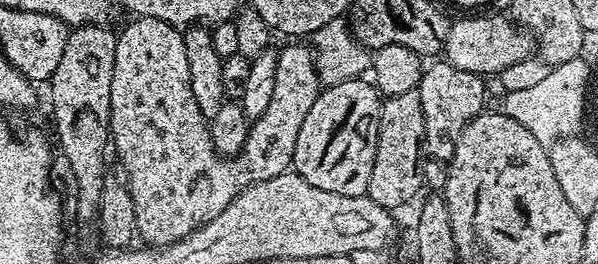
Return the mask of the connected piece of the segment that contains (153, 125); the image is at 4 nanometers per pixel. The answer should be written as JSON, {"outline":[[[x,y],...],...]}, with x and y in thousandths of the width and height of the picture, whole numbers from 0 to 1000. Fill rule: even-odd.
{"outline":[[[232,61],[219,72],[219,91],[211,110],[196,125],[192,159],[192,250],[187,269],[186,333],[186,455],[184,455],[184,530],[187,534],[187,576],[197,587],[197,606],[204,617],[207,693],[219,735],[221,765],[226,773],[226,856],[229,890],[236,920],[244,932],[256,928],[259,939],[278,939],[284,924],[293,924],[296,909],[326,879],[329,864],[355,841],[358,826],[400,735],[410,723],[420,697],[433,693],[436,682],[462,674],[472,663],[490,625],[492,572],[495,568],[495,523],[502,508],[502,477],[508,477],[508,447],[515,447],[515,417],[522,417],[522,386],[528,386],[535,345],[533,273],[527,258],[527,205],[517,178],[470,186],[468,212],[475,231],[475,265],[467,269],[462,295],[462,341],[455,341],[455,386],[448,386],[448,417],[435,432],[431,455],[418,473],[418,504],[405,553],[405,572],[390,598],[366,587],[358,561],[356,527],[351,515],[351,477],[346,439],[334,417],[328,371],[321,348],[321,311],[314,280],[314,205],[308,189],[309,133],[293,95],[274,83],[268,68],[253,61]]]}

